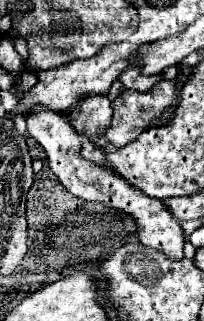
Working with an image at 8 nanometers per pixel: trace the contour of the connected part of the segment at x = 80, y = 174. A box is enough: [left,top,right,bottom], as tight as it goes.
[24,106,184,260]

